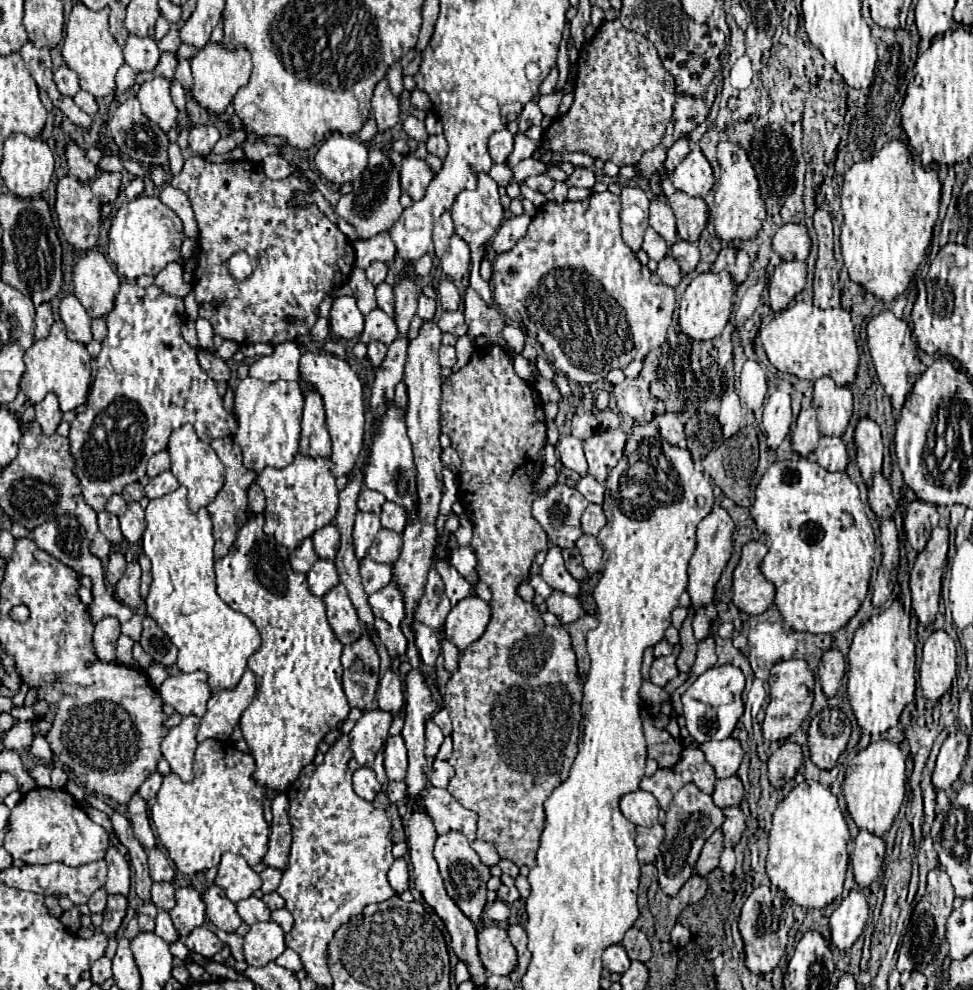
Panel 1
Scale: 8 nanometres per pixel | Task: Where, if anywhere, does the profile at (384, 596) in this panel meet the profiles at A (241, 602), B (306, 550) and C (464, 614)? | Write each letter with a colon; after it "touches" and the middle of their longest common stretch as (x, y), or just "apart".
A: apart
B: apart
C: apart

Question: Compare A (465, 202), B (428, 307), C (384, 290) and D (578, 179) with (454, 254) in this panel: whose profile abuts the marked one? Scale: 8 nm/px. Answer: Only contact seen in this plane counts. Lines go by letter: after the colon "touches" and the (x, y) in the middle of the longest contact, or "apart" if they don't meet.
A: touches (467, 244)
B: apart
C: apart
D: apart

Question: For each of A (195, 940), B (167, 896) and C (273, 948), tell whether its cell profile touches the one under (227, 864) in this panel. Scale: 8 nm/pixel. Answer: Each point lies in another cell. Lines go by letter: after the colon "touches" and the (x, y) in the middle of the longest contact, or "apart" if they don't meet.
A: apart
B: apart
C: apart

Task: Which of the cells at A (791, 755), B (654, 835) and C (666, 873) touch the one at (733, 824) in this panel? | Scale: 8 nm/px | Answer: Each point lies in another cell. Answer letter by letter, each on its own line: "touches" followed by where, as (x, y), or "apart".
A: apart
B: apart
C: touches (724, 818)

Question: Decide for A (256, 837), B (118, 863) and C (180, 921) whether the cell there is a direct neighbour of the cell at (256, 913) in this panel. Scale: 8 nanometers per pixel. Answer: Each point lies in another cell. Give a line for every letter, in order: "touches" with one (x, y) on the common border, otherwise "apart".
A: apart
B: apart
C: apart

